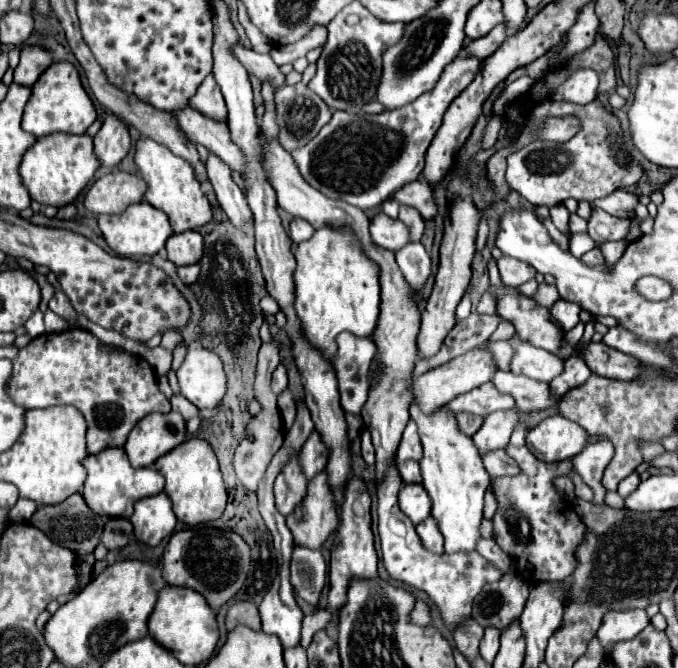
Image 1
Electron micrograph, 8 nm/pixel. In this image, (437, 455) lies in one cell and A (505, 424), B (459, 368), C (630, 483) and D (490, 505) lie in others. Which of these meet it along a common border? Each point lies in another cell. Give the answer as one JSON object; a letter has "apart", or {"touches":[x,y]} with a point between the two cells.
{"A":{"touches":[475,446]},"B":{"touches":[423,412]},"C":"apart","D":{"touches":[483,502]}}

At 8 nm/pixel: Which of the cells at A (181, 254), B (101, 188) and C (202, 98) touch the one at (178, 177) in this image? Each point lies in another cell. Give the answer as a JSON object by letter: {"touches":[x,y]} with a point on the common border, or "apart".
{"A":{"touches":[185,231]},"B":{"touches":[143,181]},"C":"apart"}

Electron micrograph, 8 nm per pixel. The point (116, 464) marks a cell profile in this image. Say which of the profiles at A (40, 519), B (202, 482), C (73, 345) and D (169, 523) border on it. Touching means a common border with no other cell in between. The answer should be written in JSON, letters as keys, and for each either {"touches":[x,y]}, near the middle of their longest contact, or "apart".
{"A":{"touches":[90,507]},"B":{"touches":[161,475]},"C":{"touches":[104,449]},"D":{"touches":[143,498]}}

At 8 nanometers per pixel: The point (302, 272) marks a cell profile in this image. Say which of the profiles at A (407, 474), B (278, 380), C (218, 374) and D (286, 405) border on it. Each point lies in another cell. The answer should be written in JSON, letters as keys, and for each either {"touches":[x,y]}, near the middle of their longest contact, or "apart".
{"A":"apart","B":"apart","C":"apart","D":"apart"}

